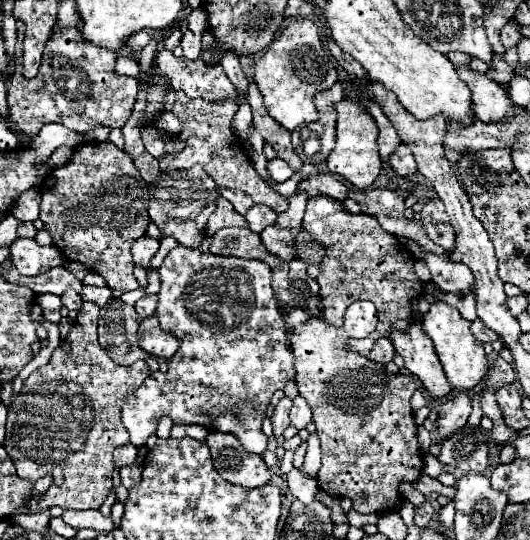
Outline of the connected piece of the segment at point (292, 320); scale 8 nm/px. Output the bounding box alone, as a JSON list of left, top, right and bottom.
[285,309,307,349]

